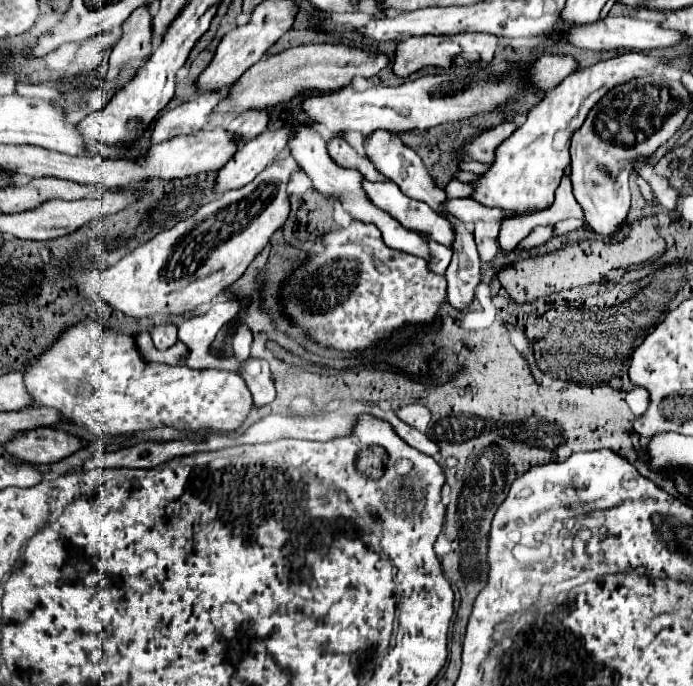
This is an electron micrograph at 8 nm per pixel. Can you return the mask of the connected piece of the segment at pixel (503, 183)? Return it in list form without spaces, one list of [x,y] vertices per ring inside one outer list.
[[[625,53],[607,61],[599,61],[565,77],[561,85],[547,93],[545,99],[529,111],[527,121],[495,149],[495,159],[489,169],[469,183],[473,187],[471,199],[479,201],[485,207],[499,207],[523,215],[549,209],[553,205],[555,189],[559,187],[559,181],[563,177],[563,167],[569,163],[569,137],[573,135],[573,129],[581,125],[585,113],[589,113],[589,109],[613,85],[629,81],[639,69],[653,73],[665,63],[665,57]]]

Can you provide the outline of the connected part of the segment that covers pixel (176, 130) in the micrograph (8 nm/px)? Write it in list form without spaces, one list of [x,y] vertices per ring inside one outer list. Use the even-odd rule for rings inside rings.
[[[201,93],[195,99],[181,103],[179,107],[163,113],[151,125],[151,145],[169,141],[183,133],[197,133],[205,127],[209,113],[221,101],[221,93]]]

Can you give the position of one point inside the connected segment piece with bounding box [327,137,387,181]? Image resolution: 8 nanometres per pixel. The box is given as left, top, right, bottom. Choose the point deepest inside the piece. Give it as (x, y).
(340, 151)

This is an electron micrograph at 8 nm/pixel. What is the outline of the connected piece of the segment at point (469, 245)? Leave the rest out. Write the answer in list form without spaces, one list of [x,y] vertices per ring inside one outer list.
[[[449,217],[457,229],[453,243],[453,259],[445,271],[447,277],[447,301],[455,309],[465,309],[473,299],[473,289],[481,277],[481,259],[473,241],[473,233],[461,221]]]

